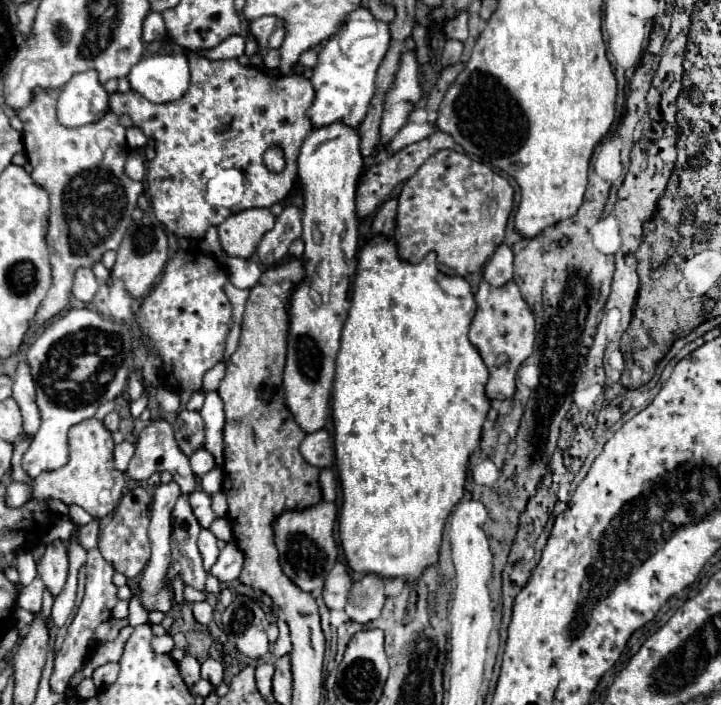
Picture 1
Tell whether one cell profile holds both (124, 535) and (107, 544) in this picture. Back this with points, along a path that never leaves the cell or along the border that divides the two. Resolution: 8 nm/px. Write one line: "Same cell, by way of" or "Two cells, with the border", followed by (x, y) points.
Same cell, by way of (117, 544)

